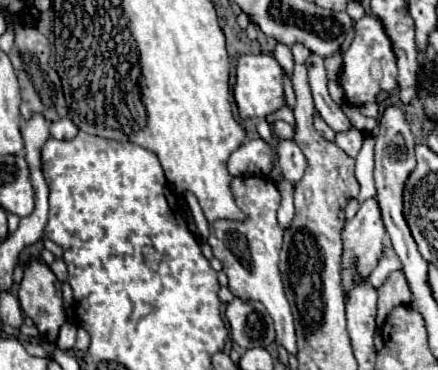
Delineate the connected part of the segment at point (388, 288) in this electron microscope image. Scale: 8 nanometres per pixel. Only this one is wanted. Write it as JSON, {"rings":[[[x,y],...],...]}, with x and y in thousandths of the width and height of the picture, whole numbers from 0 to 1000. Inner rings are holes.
{"rings":[[[900,732],[886,743],[877,770],[863,781],[863,884],[877,878],[877,862],[886,846],[909,824],[932,824],[941,808],[941,792],[932,781],[927,749],[918,732]]]}

